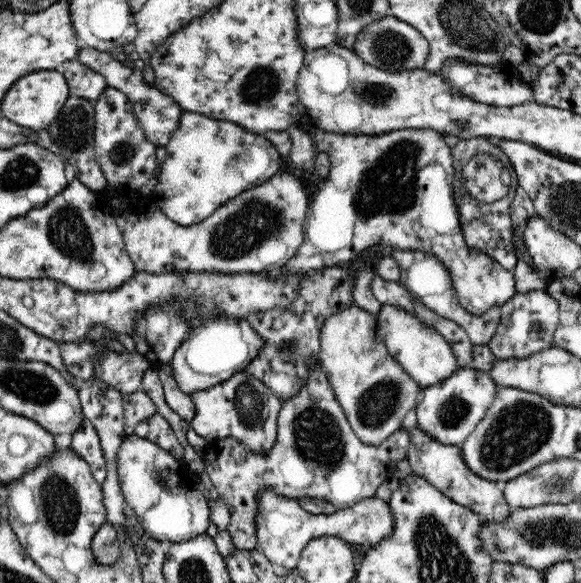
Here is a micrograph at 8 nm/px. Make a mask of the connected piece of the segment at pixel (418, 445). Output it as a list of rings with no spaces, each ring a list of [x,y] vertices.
[[[418,427],[409,430],[410,444],[407,459],[413,473],[426,479],[446,497],[451,498],[456,504],[466,507],[476,513],[482,524],[502,524],[507,521],[511,513],[511,507],[505,499],[502,484],[492,483],[472,473],[464,463],[460,446],[443,445],[436,439],[424,435]]]

